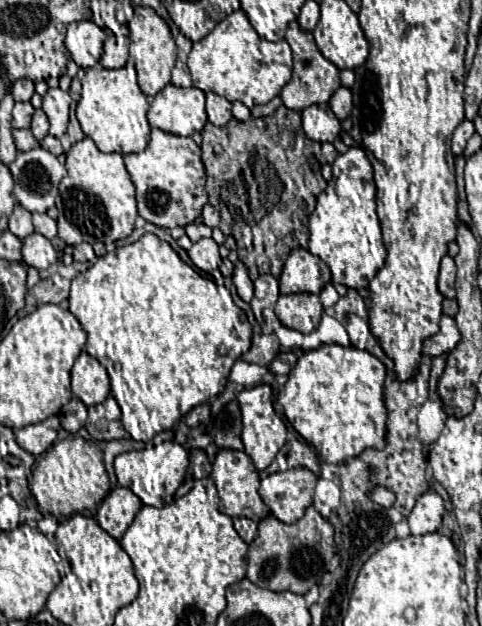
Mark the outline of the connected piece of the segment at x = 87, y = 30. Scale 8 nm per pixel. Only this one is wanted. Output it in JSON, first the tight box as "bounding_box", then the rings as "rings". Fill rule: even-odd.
{"bounding_box":[65,21,105,69],"rings":[[[77,21],[67,27],[65,47],[69,49],[71,59],[79,67],[87,69],[99,63],[105,39],[104,30],[97,27],[93,21]]]}

